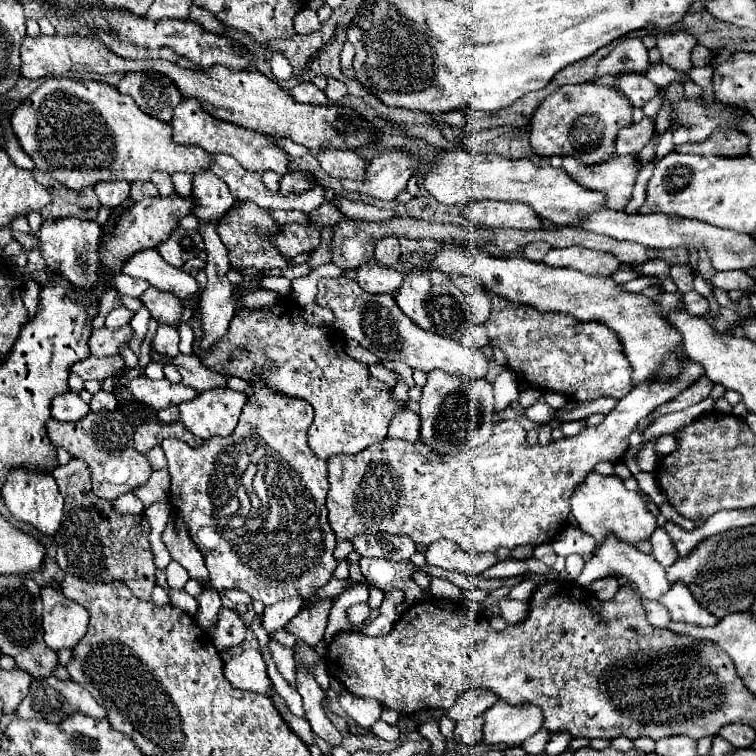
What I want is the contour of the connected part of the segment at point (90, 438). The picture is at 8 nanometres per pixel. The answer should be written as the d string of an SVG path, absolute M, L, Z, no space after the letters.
M118 410L90 412L88 418L76 422L76 424L60 424L58 420L52 418L52 420L48 420L46 430L48 430L48 436L54 446L62 446L72 456L88 462L88 466L92 470L92 492L96 492L96 496L100 496L100 498L114 500L120 494L130 492L134 486L144 484L152 474L152 468L150 468L146 456L142 456L134 448L134 440L132 440L134 428L128 424L128 420Z

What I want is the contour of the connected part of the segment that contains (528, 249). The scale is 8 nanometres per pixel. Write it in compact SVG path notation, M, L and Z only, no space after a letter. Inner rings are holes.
M532 242L532 244L526 244L526 246L524 246L524 256L526 256L528 260L542 262L550 248L552 248L552 246L550 246L548 242Z

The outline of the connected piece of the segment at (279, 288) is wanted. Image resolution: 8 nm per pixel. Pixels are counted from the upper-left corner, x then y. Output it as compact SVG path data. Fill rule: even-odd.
M268 276L268 278L262 278L262 284L260 284L260 288L268 288L268 290L274 290L274 292L278 292L278 294L286 294L288 292L288 288L290 288L290 282L284 276L278 276L278 278L274 278L274 276Z

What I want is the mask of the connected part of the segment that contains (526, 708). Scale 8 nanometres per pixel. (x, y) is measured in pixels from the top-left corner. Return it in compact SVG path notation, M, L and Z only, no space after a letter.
M498 700L484 714L484 742L500 746L520 746L544 724L544 714L534 704L512 706Z

